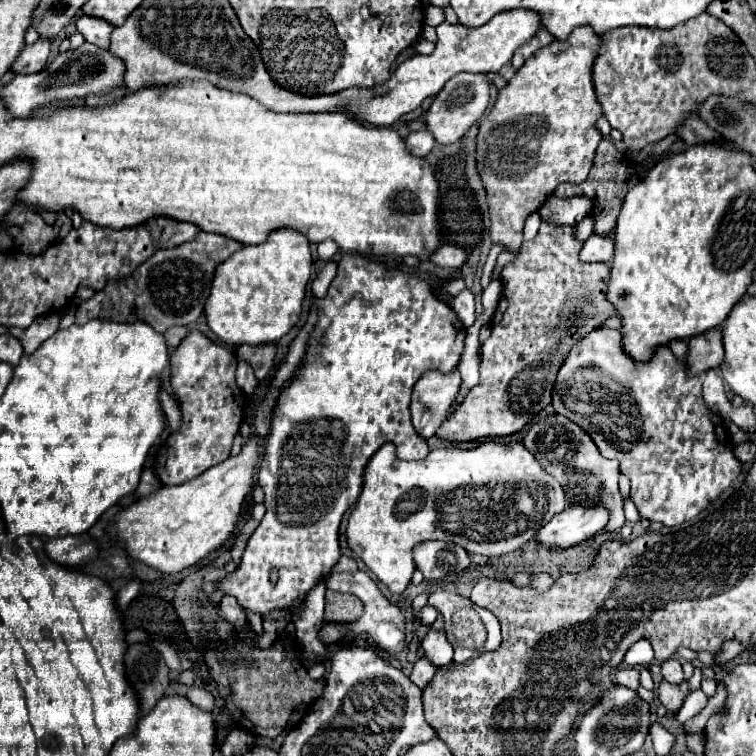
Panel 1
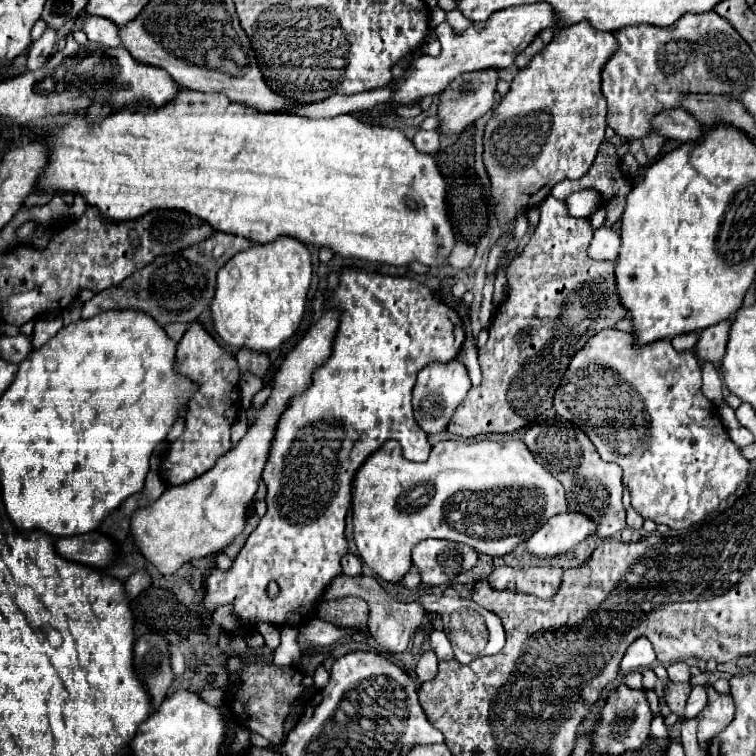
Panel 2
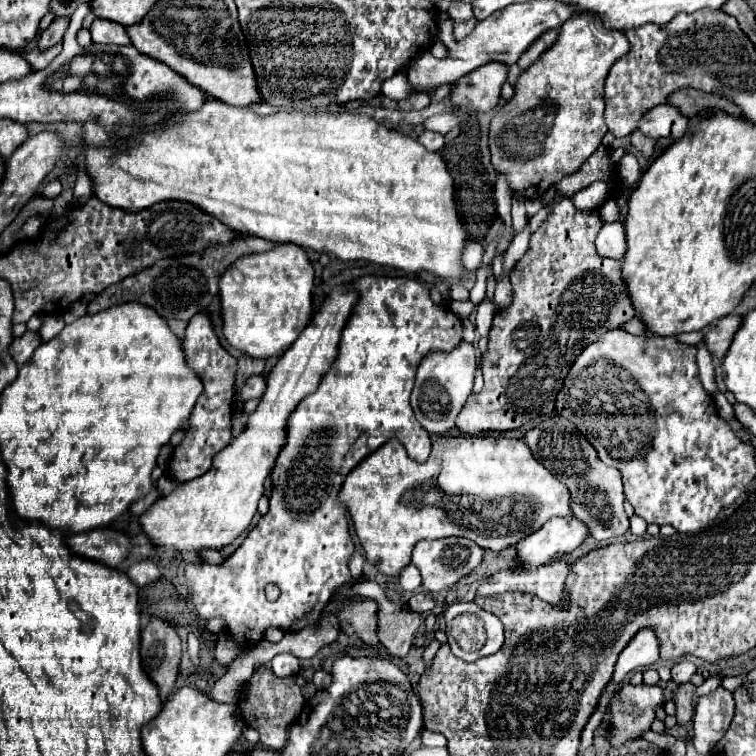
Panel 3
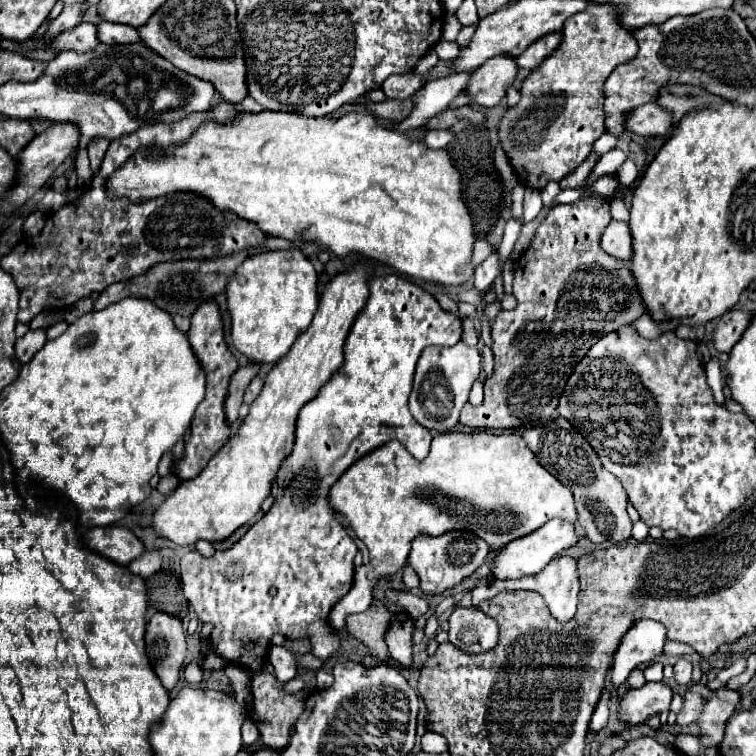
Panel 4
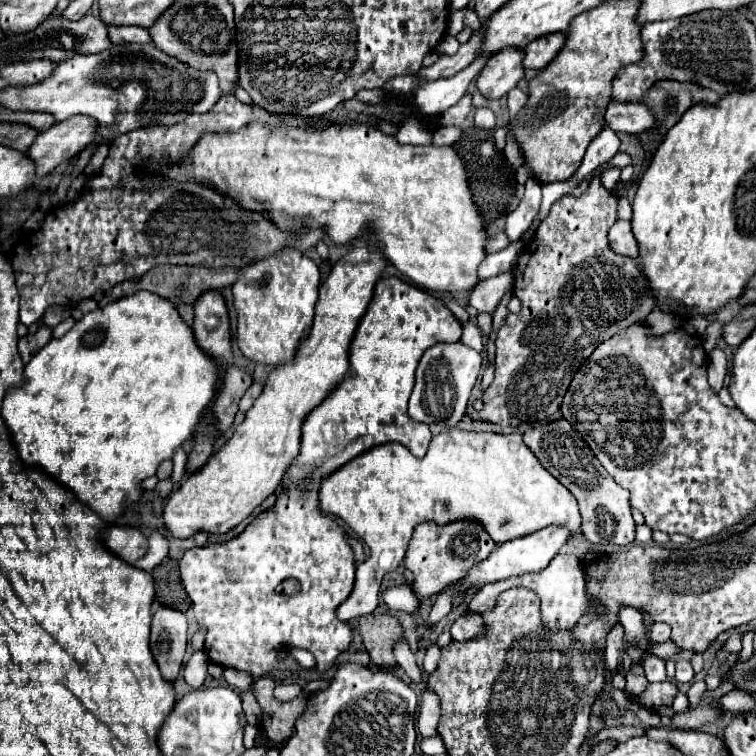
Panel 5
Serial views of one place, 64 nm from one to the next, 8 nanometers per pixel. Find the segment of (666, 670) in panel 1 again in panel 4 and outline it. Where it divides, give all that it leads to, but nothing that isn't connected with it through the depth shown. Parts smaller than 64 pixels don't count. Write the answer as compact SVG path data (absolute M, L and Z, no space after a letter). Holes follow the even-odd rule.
M678 660L674 664L674 678L678 684L688 684L692 680L692 664L688 660Z

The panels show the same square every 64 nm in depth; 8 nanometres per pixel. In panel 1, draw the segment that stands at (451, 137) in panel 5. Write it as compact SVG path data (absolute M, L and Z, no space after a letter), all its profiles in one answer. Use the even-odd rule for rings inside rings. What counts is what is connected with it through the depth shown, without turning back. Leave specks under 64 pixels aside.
M428 130L424 132L412 132L410 136L406 136L406 146L414 156L428 156L434 148L436 140L434 136L430 136Z

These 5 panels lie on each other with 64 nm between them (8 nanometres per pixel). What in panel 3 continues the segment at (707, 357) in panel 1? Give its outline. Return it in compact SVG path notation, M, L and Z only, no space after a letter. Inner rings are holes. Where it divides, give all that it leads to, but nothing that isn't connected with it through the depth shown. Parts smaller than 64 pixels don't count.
M728 314L724 318L720 318L714 326L710 326L710 330L706 332L706 346L708 350L718 356L718 358L724 358L730 344L732 344L732 338L736 336L738 328L740 328L740 322L742 322L742 316L738 314Z

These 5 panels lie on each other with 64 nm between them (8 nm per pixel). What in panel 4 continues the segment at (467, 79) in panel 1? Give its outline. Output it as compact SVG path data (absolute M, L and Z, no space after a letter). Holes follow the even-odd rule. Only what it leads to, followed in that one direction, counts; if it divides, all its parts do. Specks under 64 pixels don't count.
M494 56L474 70L466 92L482 106L496 106L506 96L506 90L514 84L516 76L516 60L510 60L510 56Z

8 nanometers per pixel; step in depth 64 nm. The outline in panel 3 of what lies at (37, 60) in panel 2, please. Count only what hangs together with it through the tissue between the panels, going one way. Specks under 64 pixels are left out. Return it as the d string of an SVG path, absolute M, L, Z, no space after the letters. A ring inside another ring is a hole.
M62 18L62 20L54 20L44 32L42 32L42 38L40 38L40 48L50 48L58 42L62 42L64 34L66 34L66 28L70 26L70 18Z

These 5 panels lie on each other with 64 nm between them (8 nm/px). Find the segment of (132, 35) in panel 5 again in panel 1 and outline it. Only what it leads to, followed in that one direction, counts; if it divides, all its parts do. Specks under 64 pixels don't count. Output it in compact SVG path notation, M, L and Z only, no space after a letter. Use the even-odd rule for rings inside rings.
M80 16L76 22L76 30L86 38L86 42L92 42L100 48L108 48L110 32L114 30L114 26L106 24L104 20L98 20L94 16Z

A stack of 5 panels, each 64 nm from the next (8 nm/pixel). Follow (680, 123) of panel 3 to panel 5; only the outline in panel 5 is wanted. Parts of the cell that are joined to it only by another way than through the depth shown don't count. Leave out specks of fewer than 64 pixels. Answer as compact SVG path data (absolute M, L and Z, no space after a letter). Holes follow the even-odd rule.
M610 100L606 110L604 110L602 124L604 124L604 128L610 128L614 132L636 134L636 132L652 128L654 118L652 118L650 110L644 104Z

